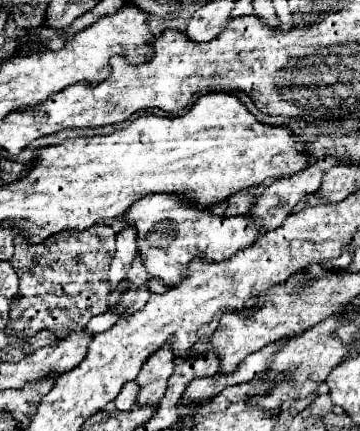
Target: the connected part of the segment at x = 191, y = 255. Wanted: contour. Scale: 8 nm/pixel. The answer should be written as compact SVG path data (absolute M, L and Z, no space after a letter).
M151 195L141 197L125 211L123 221L137 229L137 249L151 277L161 279L163 285L171 287L179 283L183 269L193 261L201 259L205 263L225 261L239 249L253 245L259 229L251 225L251 217L215 217L207 209L191 209L191 205L179 205L175 197Z

